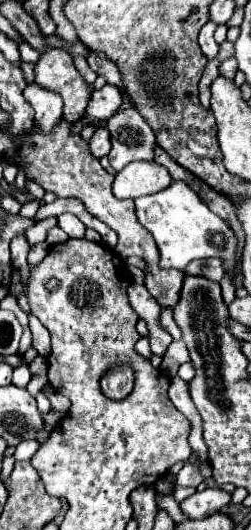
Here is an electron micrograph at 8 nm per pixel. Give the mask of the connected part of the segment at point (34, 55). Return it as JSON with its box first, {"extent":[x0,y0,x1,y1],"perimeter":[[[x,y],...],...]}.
{"extent":[19,40,40,63],"perimeter":[[[25,40],[19,45],[21,60],[28,63],[36,63],[40,57],[40,53],[33,49]]]}

